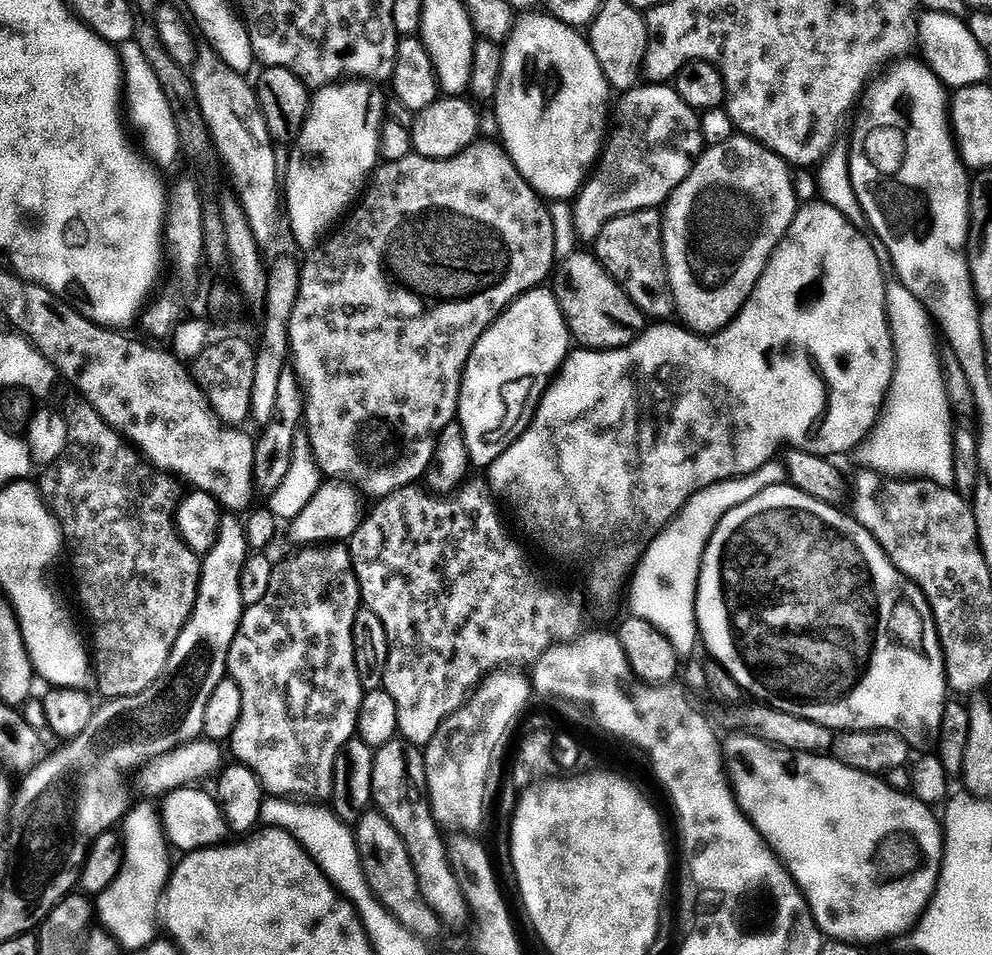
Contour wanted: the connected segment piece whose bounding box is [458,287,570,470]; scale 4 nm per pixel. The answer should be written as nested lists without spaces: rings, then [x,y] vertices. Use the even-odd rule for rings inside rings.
[[[543,287],[534,288],[523,296],[517,296],[507,305],[488,329],[476,339],[474,350],[464,368],[464,377],[460,383],[458,422],[466,438],[469,461],[473,465],[478,464],[482,470],[491,466],[504,453],[505,445],[513,439],[514,433],[521,427],[520,419],[523,418],[532,395],[534,400],[537,394],[547,389],[550,381],[559,373],[564,361],[570,355],[570,347],[568,348],[570,333],[560,303],[551,291],[544,291]]]

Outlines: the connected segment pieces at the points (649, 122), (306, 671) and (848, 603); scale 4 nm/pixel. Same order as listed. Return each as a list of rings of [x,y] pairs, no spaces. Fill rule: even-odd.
[[[648,82],[631,88],[619,99],[610,116],[610,127],[599,161],[585,179],[571,209],[573,226],[581,241],[595,242],[606,222],[624,216],[627,212],[637,212],[643,208],[659,209],[672,195],[672,191],[692,173],[692,165],[706,147],[700,129],[700,116],[690,106],[686,106],[686,102],[682,102],[675,87],[664,82]]]
[[[344,542],[304,546],[296,550],[293,556],[285,555],[272,569],[270,574],[270,590],[266,590],[266,598],[262,598],[262,602],[244,609],[244,617],[240,623],[240,629],[230,646],[230,654],[228,655],[227,675],[236,683],[238,690],[242,690],[242,714],[238,718],[238,726],[232,735],[230,747],[232,747],[233,754],[236,755],[233,757],[239,763],[246,765],[250,770],[254,770],[254,774],[260,779],[260,785],[263,786],[265,793],[269,797],[312,802],[312,794],[318,794],[318,782],[326,782],[328,780],[328,770],[326,770],[326,766],[318,766],[316,774],[310,774],[304,780],[298,778],[300,740],[304,736],[308,738],[308,734],[314,730],[314,726],[318,726],[318,722],[322,722],[322,726],[326,726],[324,720],[332,720],[330,726],[326,726],[326,728],[336,728],[334,720],[349,720],[350,722],[346,722],[346,726],[350,728],[356,723],[356,713],[360,710],[360,702],[364,699],[365,693],[363,686],[359,682],[358,666],[355,665],[354,646],[355,616],[358,615],[361,609],[360,583],[352,565],[352,554],[349,545]]]
[[[788,482],[764,488],[757,496],[756,493],[749,495],[744,503],[729,507],[728,513],[720,519],[720,525],[708,539],[704,561],[700,563],[700,581],[696,587],[696,624],[700,628],[700,640],[703,647],[704,644],[708,647],[708,652],[712,655],[709,657],[724,667],[749,697],[757,696],[764,706],[820,723],[841,733],[869,732],[875,728],[887,728],[889,724],[908,724],[912,740],[928,740],[928,744],[936,748],[932,740],[939,745],[944,713],[944,705],[940,702],[940,684],[936,684],[936,672],[932,672],[932,668],[924,664],[924,656],[916,656],[916,648],[920,648],[916,640],[892,636],[892,632],[888,632],[888,624],[884,624],[884,620],[892,616],[892,604],[896,604],[892,596],[896,596],[896,592],[904,592],[904,588],[900,588],[900,579],[904,576],[855,515],[848,513],[847,516],[834,507],[831,503],[816,500],[810,494],[803,493]],[[888,576],[892,576],[892,592],[884,588],[884,584],[888,584]]]

